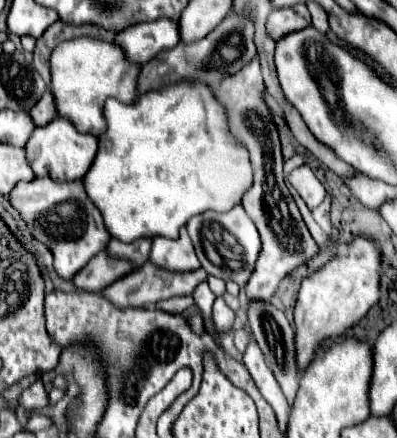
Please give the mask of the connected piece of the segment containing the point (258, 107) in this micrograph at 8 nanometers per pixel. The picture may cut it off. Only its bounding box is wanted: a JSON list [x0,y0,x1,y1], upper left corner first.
[214,57,320,301]

